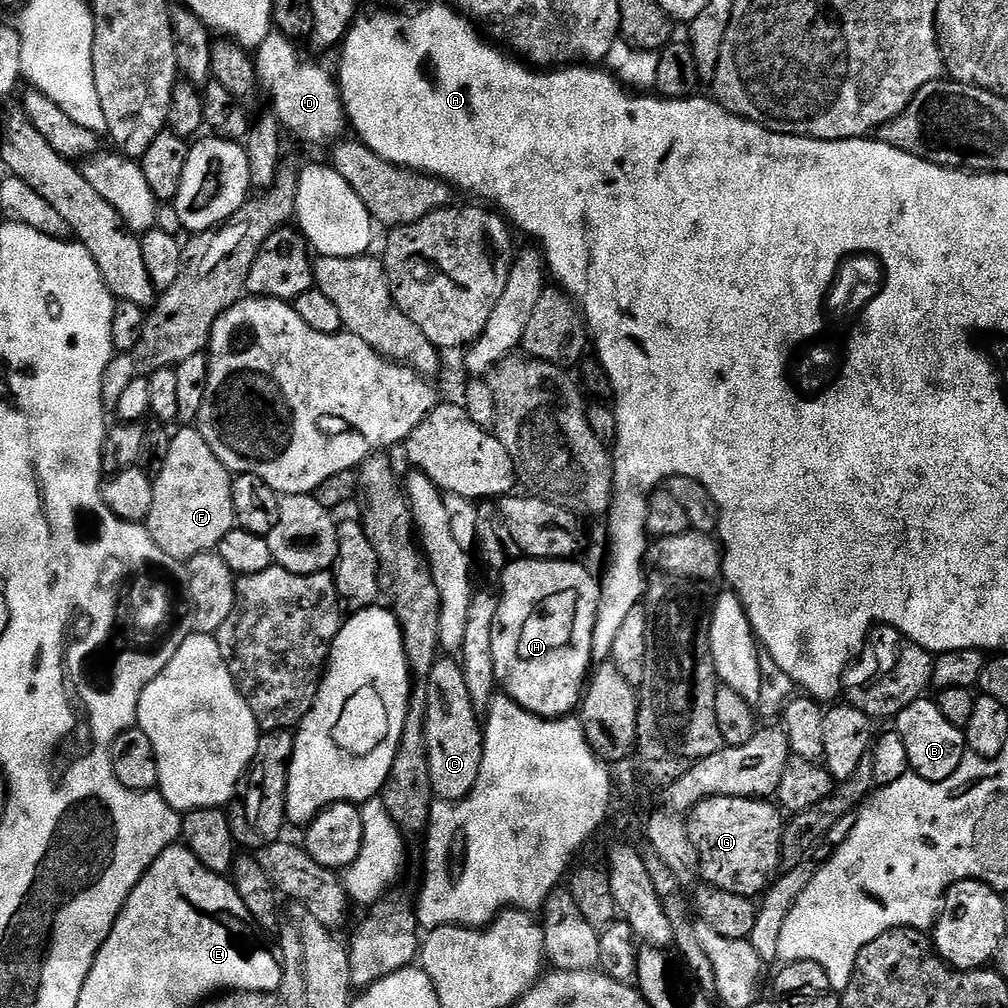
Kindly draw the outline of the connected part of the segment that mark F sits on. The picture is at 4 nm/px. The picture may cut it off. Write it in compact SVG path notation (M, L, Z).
M184 426L181 432L171 433L172 441L164 463L159 465L152 485L154 503L146 527L150 538L158 542L158 550L170 554L170 558L186 562L203 552L219 549L222 538L237 527L232 497L233 473L228 471L210 450L206 438L202 438L199 427Z

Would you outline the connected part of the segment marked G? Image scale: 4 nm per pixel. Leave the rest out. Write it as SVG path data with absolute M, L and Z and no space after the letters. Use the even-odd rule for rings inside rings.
M715 796L706 798L692 809L687 822L688 837L698 852L699 875L702 880L704 876L705 885L756 898L772 884L780 868L780 847L786 823L775 803L764 798L747 800L741 796Z

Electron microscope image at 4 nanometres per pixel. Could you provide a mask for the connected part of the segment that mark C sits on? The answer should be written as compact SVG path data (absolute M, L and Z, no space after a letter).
M437 659L434 670L428 675L428 721L426 722L426 746L430 758L430 782L433 793L441 800L465 800L478 782L478 770L482 766L484 734L474 702L466 691L466 678L460 669L459 659Z

